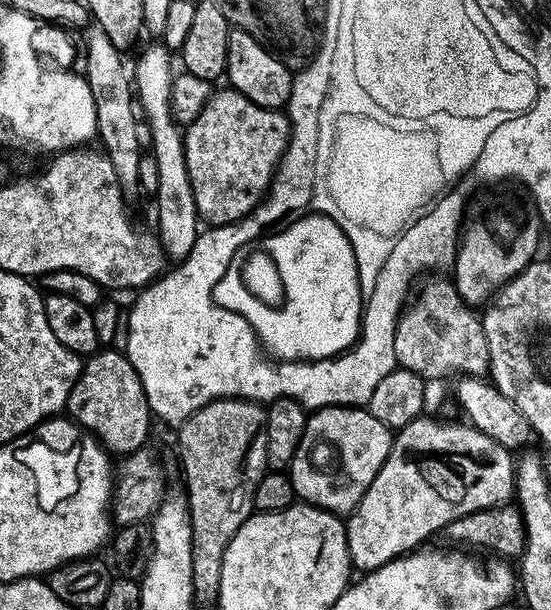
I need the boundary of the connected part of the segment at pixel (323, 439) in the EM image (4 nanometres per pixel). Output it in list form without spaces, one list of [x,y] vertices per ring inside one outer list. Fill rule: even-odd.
[[[333,406],[330,408],[317,408],[309,415],[308,425],[302,434],[302,442],[298,442],[298,450],[294,454],[290,465],[290,475],[292,477],[292,485],[296,491],[297,497],[305,504],[314,504],[318,508],[327,508],[329,512],[337,514],[350,514],[358,506],[358,502],[362,498],[362,494],[366,494],[366,490],[370,486],[370,482],[374,482],[374,478],[378,474],[378,470],[386,462],[386,458],[392,449],[393,433],[382,422],[378,422],[378,418],[374,418],[374,414],[369,412],[364,406]]]

